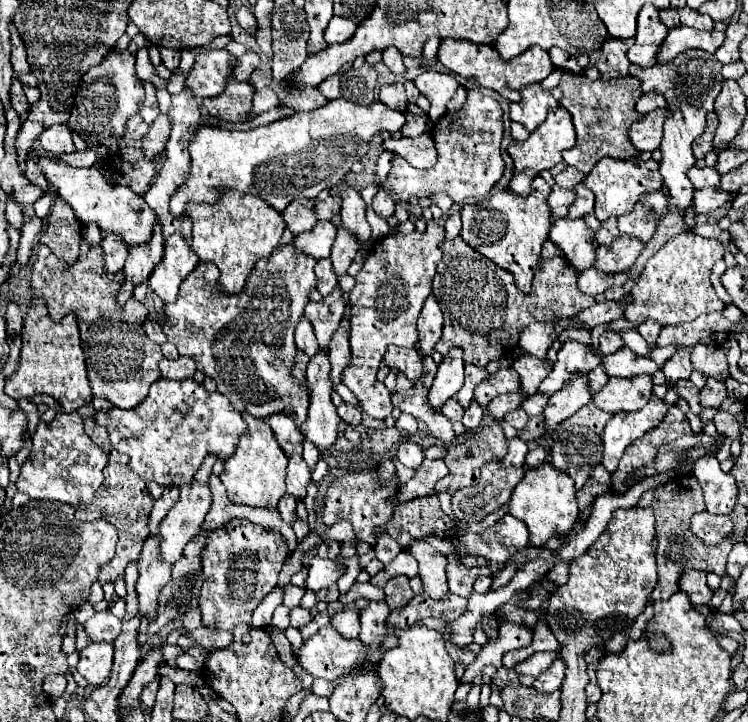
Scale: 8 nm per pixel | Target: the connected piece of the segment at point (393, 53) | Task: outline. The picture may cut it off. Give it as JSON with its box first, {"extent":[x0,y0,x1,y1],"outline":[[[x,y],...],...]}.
{"extent":[382,48,406,74],"outline":[[[388,48],[388,50],[384,50],[382,52],[382,56],[384,56],[384,64],[390,68],[390,72],[394,72],[394,74],[402,74],[406,68],[404,68],[404,62],[402,62],[402,54],[396,50],[396,48]]]}

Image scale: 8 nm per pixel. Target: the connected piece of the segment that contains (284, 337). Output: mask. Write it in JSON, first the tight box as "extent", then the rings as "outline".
{"extent":[162,244,316,428],"outline":[[[288,244],[280,252],[274,252],[270,258],[264,258],[254,266],[242,288],[242,298],[242,292],[230,296],[220,290],[220,270],[216,264],[200,262],[182,282],[176,302],[162,306],[164,334],[182,356],[192,358],[198,364],[198,370],[218,384],[218,392],[224,394],[238,412],[250,412],[256,418],[268,418],[272,414],[292,414],[296,428],[300,428],[308,416],[310,392],[306,384],[292,376],[292,368],[296,364],[294,330],[304,312],[304,306],[308,304],[308,294],[316,288],[314,266],[314,258],[292,250],[292,246]]]}

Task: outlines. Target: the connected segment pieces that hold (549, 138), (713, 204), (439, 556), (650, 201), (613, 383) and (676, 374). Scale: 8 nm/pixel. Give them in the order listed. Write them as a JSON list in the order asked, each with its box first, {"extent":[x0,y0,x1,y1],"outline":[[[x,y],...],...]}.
[{"extent":[508,106,576,196],"outline":[[[558,106],[556,110],[550,110],[546,122],[542,122],[528,136],[528,140],[524,140],[524,142],[512,142],[508,146],[508,154],[514,160],[514,176],[510,180],[508,190],[512,194],[518,194],[518,196],[528,196],[532,180],[540,172],[552,170],[556,164],[560,164],[562,162],[562,152],[568,150],[568,148],[572,148],[574,144],[576,144],[576,132],[574,132],[574,126],[572,126],[572,116],[562,106]]]},{"extent":[694,188,732,214],"outline":[[[700,188],[694,192],[694,214],[710,214],[712,210],[720,208],[722,204],[730,202],[732,194],[716,188]]]},{"extent":[410,542,448,600],"outline":[[[414,542],[410,546],[410,554],[420,564],[422,588],[432,600],[448,598],[448,582],[446,582],[446,554],[430,546],[428,542]]]},{"extent":[618,192,668,242],"outline":[[[662,192],[646,194],[638,206],[632,210],[632,214],[618,218],[618,230],[622,236],[636,238],[640,242],[648,242],[652,238],[652,232],[656,230],[656,222],[664,218],[664,208],[668,206],[668,200]]]},{"extent":[594,374,652,412],"outline":[[[640,374],[636,378],[610,378],[608,384],[594,396],[594,404],[604,412],[630,412],[646,406],[652,394],[652,376]]]},{"extent":[662,346,692,384],"outline":[[[682,346],[664,366],[662,366],[668,384],[676,384],[680,378],[690,378],[692,364],[690,364],[690,348]]]}]

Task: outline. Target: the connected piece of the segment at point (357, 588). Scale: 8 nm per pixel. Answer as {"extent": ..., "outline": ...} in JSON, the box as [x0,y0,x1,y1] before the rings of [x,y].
{"extent":[338,582,384,604],"outline":[[[354,582],[354,586],[352,586],[346,594],[340,594],[340,596],[338,596],[338,600],[340,600],[342,604],[356,602],[358,598],[368,598],[368,600],[384,600],[384,592],[382,592],[382,588],[372,586],[370,582],[366,582],[366,584],[358,584],[358,582]]]}

